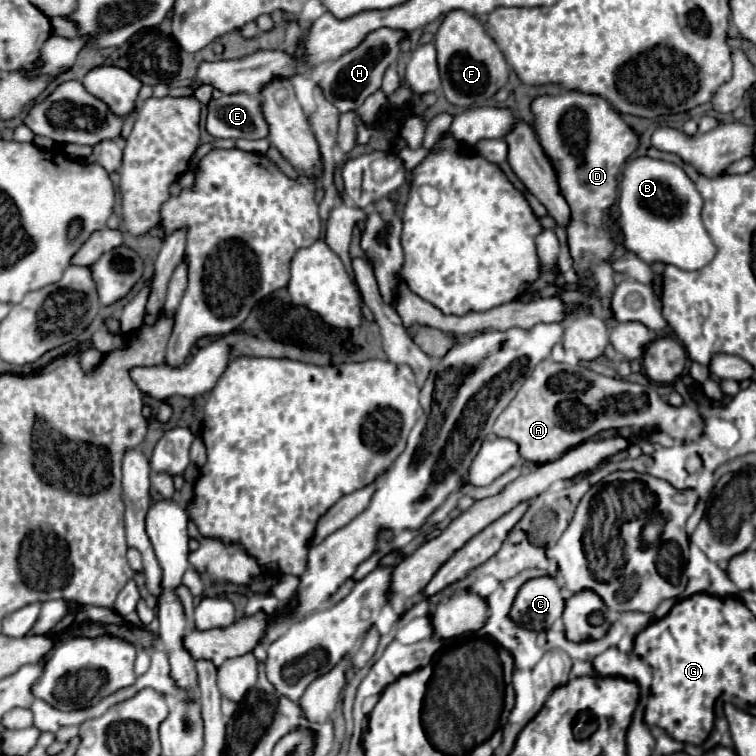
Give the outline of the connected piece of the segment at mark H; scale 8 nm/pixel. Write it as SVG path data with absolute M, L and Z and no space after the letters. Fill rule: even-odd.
M379 28L377 32L371 32L353 52L347 52L341 56L341 60L333 62L325 70L325 88L327 88L327 100L333 102L339 112L357 110L367 96L371 96L377 88L381 88L383 72L389 64L397 62L399 56L399 42L405 36L405 32L389 32L389 28Z

